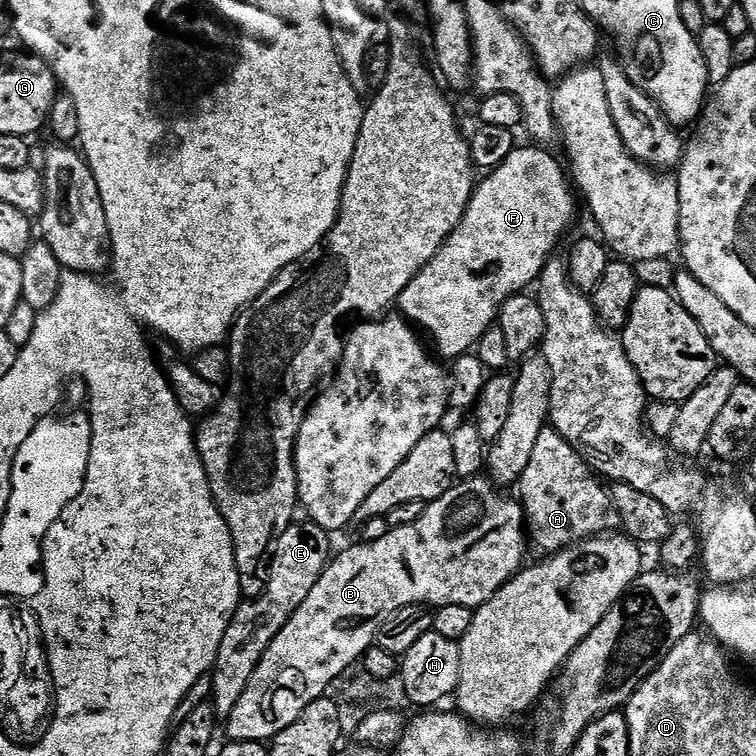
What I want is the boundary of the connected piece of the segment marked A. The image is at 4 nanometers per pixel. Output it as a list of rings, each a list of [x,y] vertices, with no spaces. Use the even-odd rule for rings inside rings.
[[[551,426],[544,428],[518,485],[531,547],[533,544],[544,552],[540,554],[555,554],[583,540],[591,540],[593,536],[619,529],[620,515],[612,501],[612,493],[603,486],[601,477],[592,471],[569,440],[559,436]]]

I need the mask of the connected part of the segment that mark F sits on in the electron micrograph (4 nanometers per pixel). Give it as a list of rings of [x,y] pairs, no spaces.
[[[517,146],[506,162],[485,176],[488,177],[477,183],[472,201],[456,231],[450,234],[435,258],[417,274],[414,282],[402,290],[398,301],[404,319],[426,336],[428,332],[429,341],[436,340],[435,351],[441,357],[467,356],[477,347],[488,329],[497,323],[500,308],[509,298],[521,295],[527,284],[535,285],[539,281],[545,264],[553,259],[556,243],[563,238],[564,231],[576,216],[577,193],[568,189],[569,177],[566,172],[564,177],[554,157],[536,148]]]

